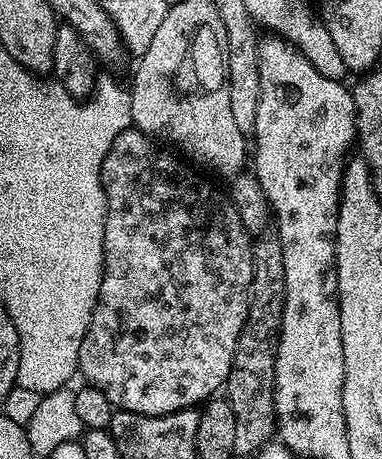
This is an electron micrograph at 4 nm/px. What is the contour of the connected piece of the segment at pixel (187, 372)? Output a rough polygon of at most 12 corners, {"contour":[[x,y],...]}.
{"contour":[[114,138],[79,375],[161,416],[225,387],[252,244],[231,199]]}

